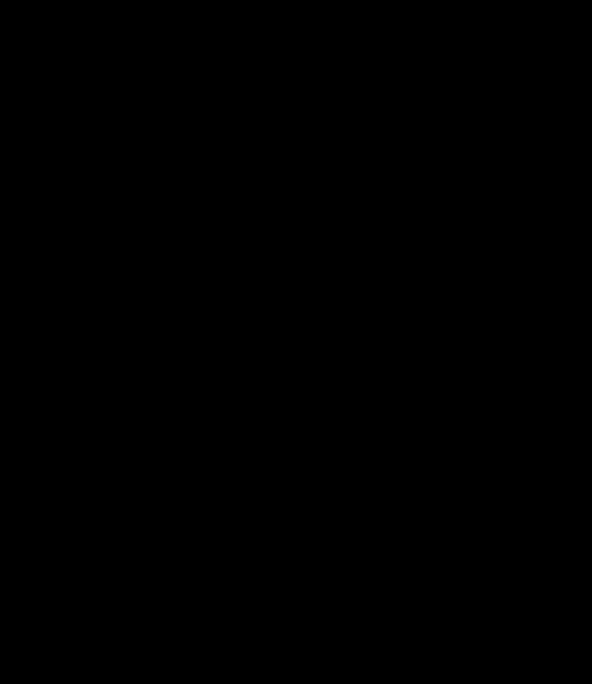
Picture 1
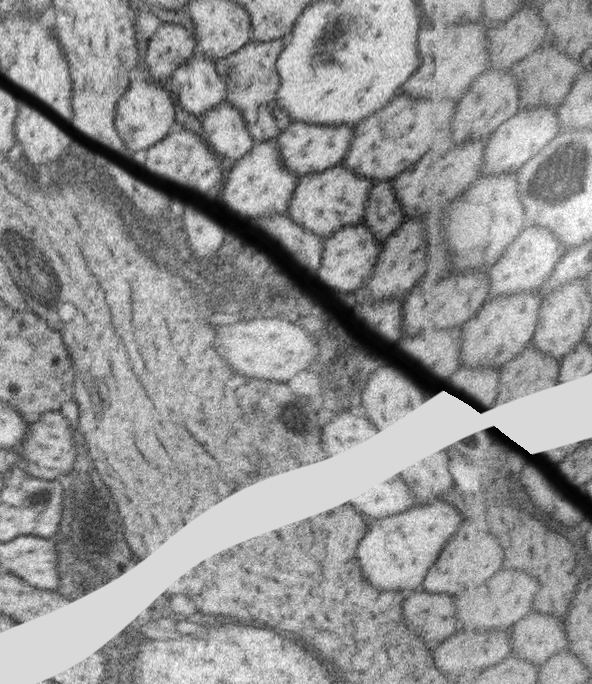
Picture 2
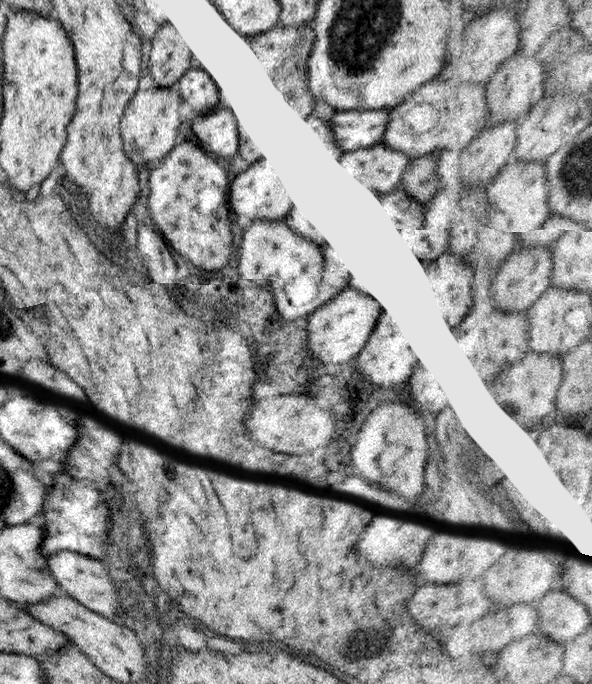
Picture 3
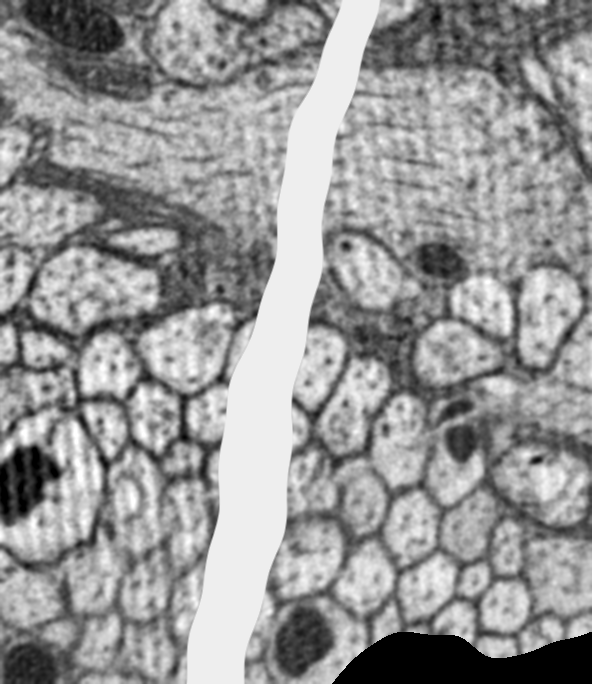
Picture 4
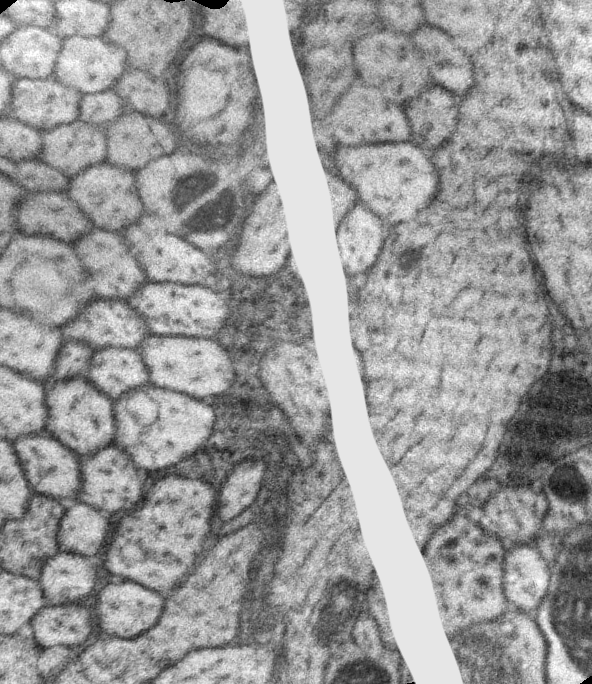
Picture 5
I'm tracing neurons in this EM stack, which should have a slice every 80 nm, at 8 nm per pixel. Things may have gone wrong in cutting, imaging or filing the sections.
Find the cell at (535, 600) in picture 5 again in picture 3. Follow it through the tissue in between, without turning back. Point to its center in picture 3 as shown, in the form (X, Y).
(35, 431)

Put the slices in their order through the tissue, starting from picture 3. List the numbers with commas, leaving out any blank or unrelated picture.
3, 4, 2, 5

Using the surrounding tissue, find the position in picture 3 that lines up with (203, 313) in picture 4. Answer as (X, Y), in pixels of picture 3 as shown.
(274, 298)

